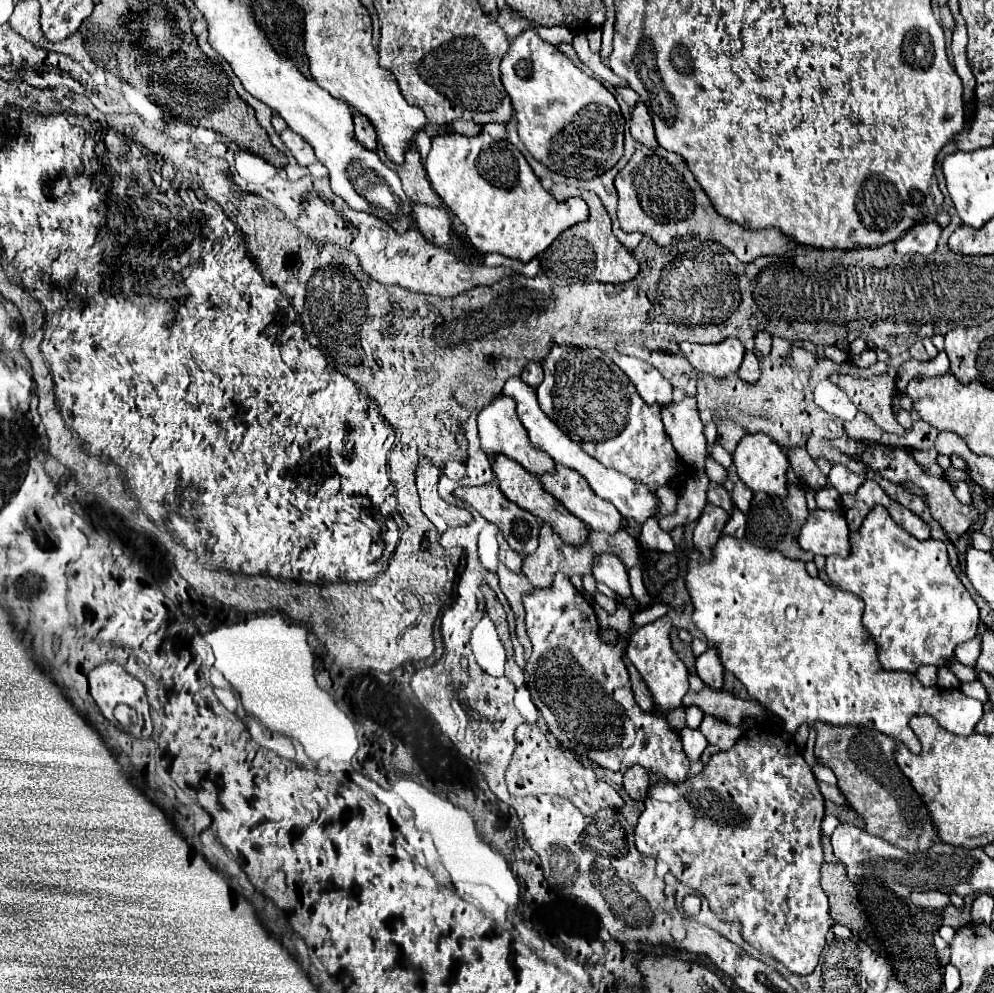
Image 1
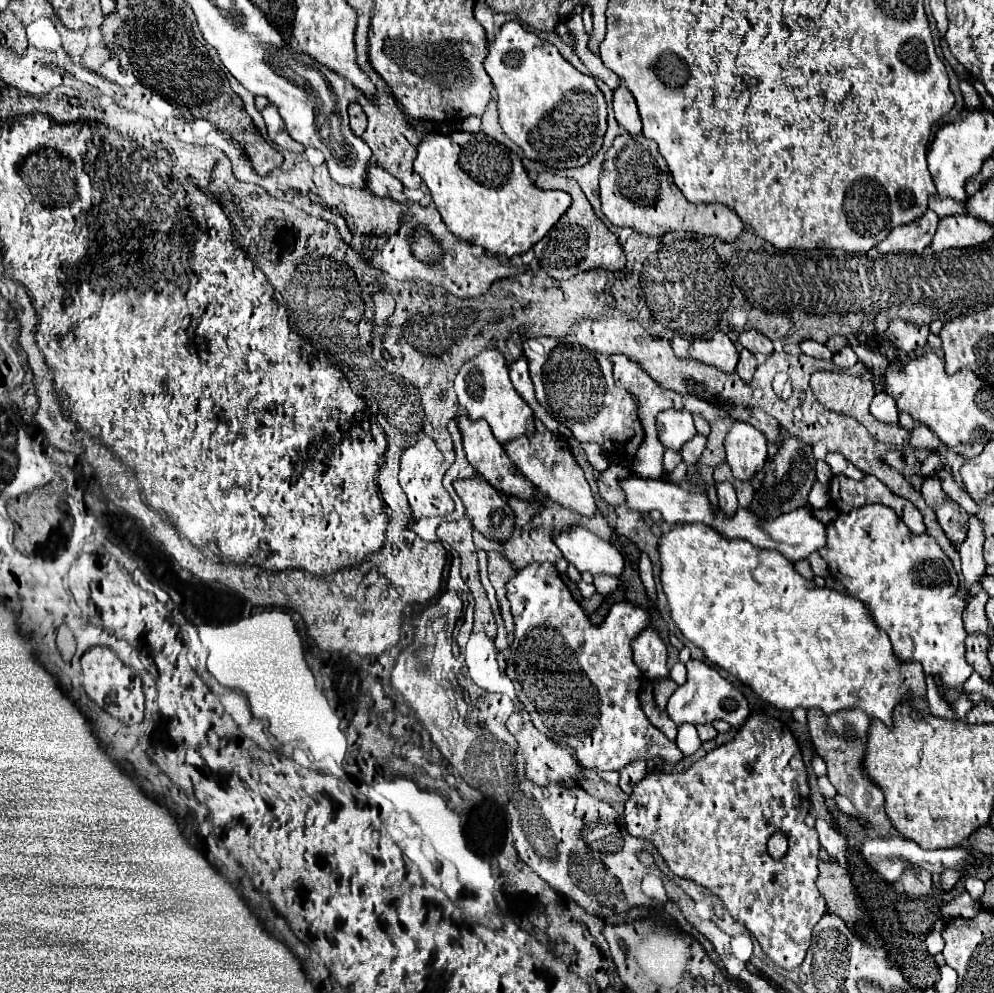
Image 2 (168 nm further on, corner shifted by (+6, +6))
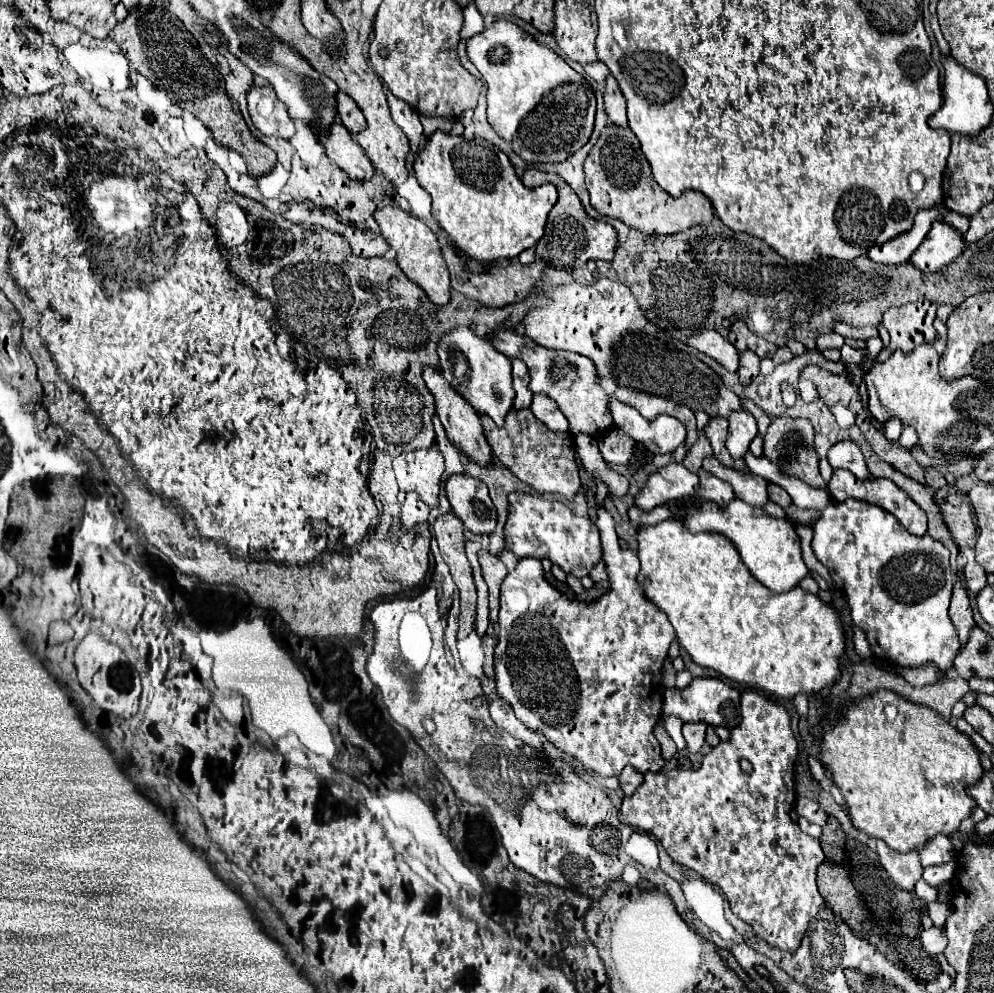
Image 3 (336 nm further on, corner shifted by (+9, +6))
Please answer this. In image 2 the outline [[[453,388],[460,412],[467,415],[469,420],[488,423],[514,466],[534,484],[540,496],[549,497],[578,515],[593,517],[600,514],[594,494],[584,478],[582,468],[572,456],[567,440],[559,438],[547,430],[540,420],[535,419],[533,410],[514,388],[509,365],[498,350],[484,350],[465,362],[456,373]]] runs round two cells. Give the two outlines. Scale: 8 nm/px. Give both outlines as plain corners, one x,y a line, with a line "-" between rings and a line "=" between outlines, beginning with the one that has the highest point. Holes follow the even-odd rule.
484,350
465,362
456,373
453,388
457,394
460,412
467,415
469,420
486,421
500,444
522,437
532,440
536,432
534,412
514,388
509,365
498,350
=
535,419
536,432
532,440
526,437
510,441
503,444
504,451
509,456
514,466
526,476
530,483
534,484
538,494
543,497
549,497
553,502
557,502
564,508
577,512
578,515
593,517
599,515
599,508
596,508
594,494
584,478
584,472
577,461
572,456
565,438
559,438
546,426

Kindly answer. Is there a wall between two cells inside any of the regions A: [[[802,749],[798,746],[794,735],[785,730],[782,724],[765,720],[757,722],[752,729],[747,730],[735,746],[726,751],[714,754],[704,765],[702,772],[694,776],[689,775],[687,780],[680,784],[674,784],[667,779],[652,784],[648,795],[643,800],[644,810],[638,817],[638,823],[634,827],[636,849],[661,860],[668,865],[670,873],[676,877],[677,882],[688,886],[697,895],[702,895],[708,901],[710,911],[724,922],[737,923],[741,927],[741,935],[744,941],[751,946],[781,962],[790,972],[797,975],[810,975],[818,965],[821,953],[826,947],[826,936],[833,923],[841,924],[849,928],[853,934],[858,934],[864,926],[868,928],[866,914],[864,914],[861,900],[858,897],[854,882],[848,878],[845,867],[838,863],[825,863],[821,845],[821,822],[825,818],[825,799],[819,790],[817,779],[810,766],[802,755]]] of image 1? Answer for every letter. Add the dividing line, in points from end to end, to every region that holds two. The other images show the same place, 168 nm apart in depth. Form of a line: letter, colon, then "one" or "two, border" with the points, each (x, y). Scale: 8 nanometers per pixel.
A: two, border (824, 863), (820, 867), (820, 886), (827, 898), (829, 917), (833, 922)

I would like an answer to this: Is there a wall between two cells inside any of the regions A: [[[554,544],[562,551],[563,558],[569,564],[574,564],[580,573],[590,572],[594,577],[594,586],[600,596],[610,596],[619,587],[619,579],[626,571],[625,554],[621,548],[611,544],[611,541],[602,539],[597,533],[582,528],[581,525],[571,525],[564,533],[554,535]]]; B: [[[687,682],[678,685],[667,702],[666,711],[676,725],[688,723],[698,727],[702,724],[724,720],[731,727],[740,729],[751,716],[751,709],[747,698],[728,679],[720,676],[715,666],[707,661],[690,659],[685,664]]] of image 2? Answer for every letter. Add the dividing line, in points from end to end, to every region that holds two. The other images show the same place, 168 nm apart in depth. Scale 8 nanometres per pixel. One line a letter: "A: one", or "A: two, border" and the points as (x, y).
A: two, border (593, 576), (605, 573), (619, 578)
B: one

